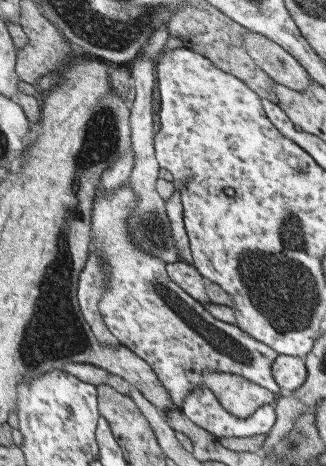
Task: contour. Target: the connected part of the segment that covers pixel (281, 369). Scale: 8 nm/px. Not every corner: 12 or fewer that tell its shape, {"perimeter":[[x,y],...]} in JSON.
{"perimeter":[[279,354],[271,365],[276,385],[287,394],[302,385],[303,359]]}

